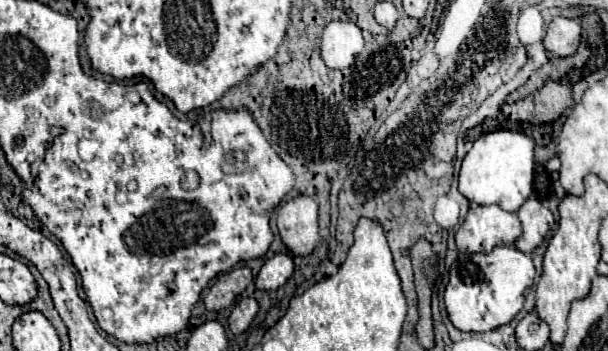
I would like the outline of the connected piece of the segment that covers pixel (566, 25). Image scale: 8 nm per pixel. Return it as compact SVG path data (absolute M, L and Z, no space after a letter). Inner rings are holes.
M552 18L544 36L544 48L556 56L572 56L580 44L580 22L572 18Z

